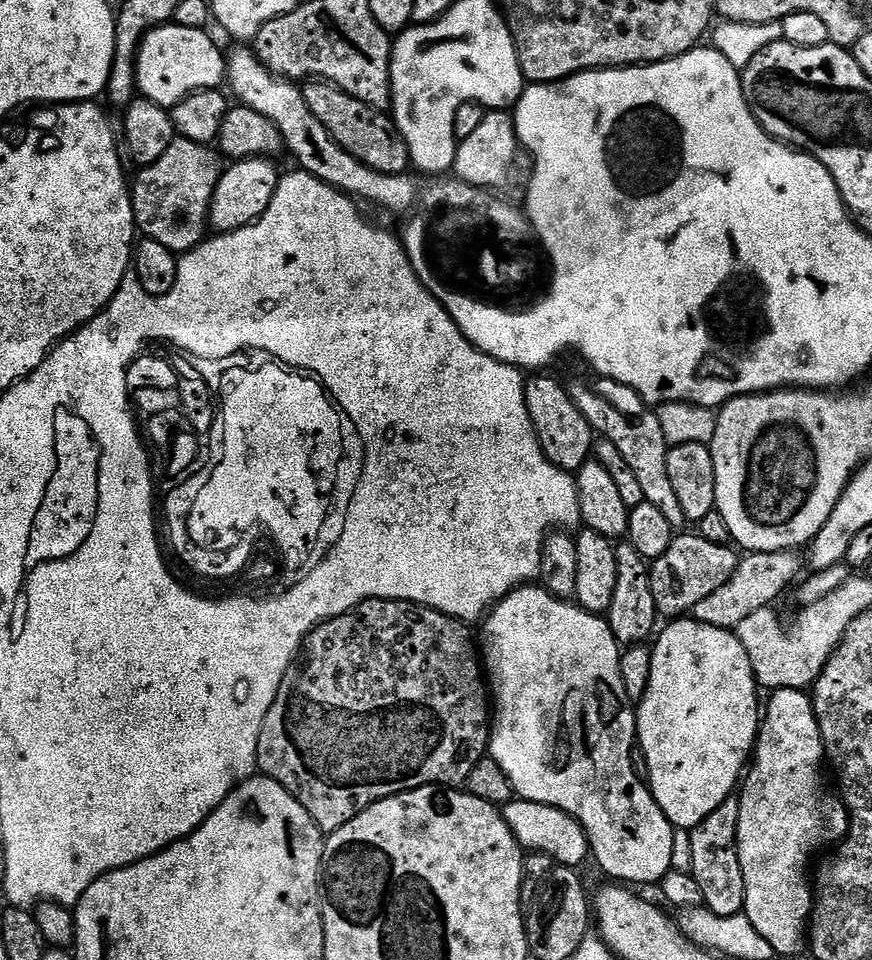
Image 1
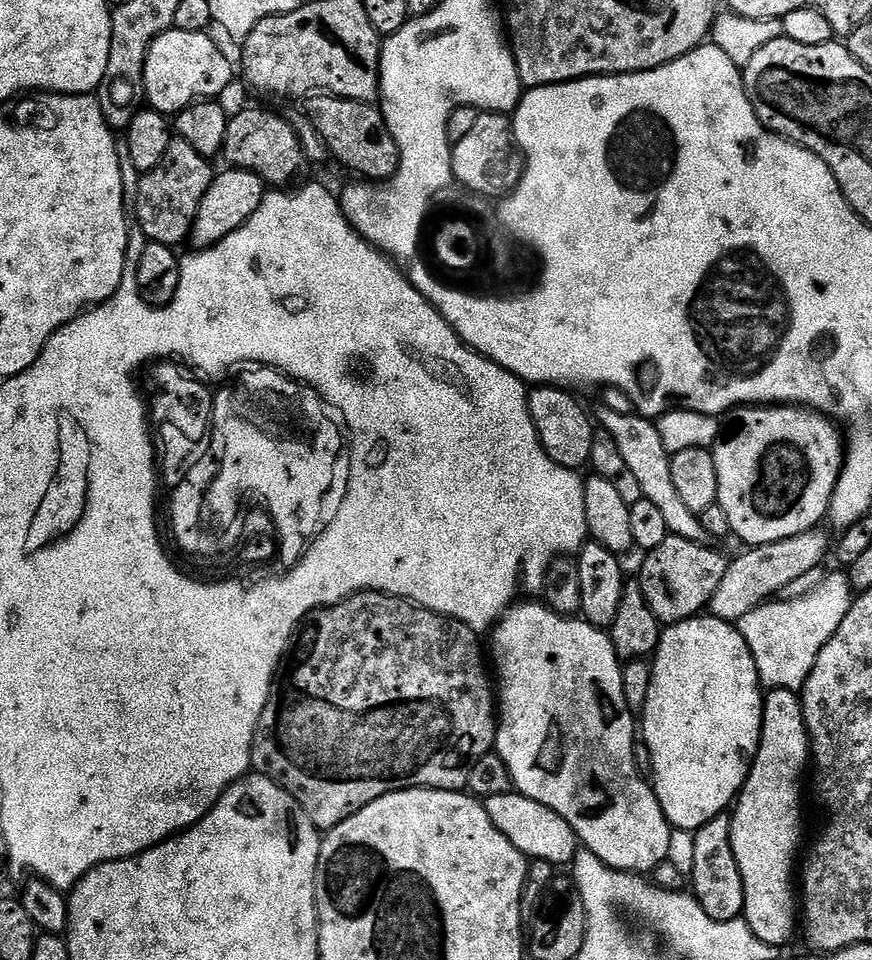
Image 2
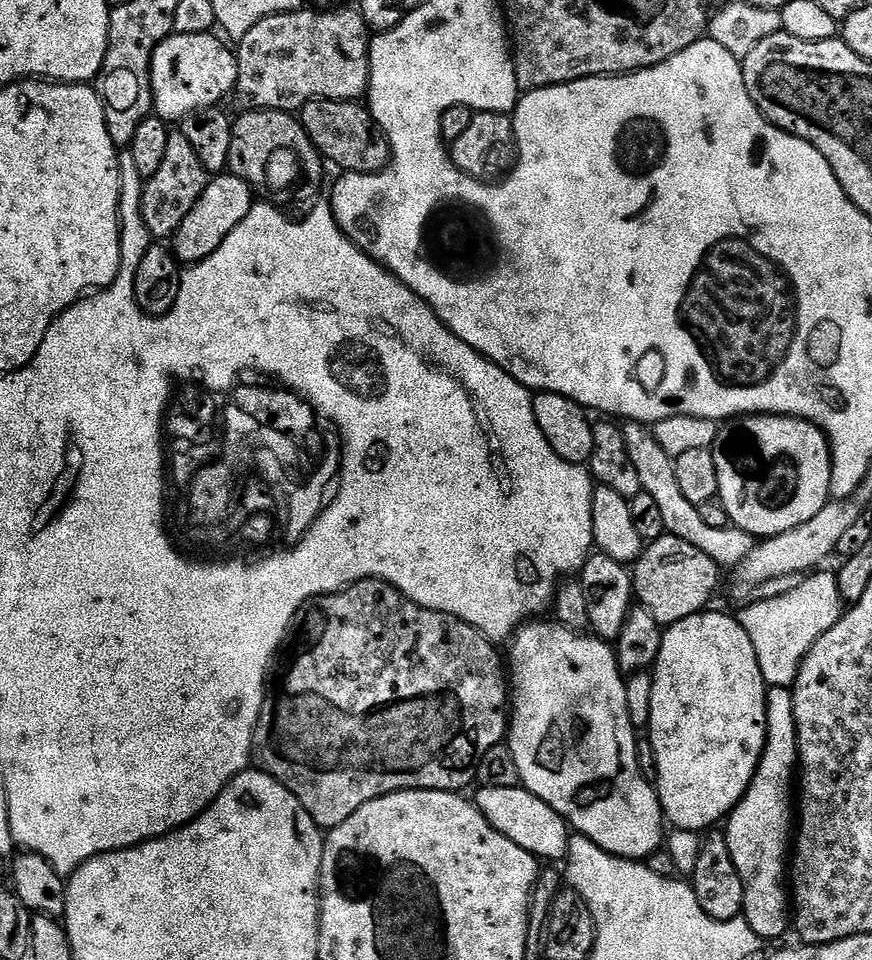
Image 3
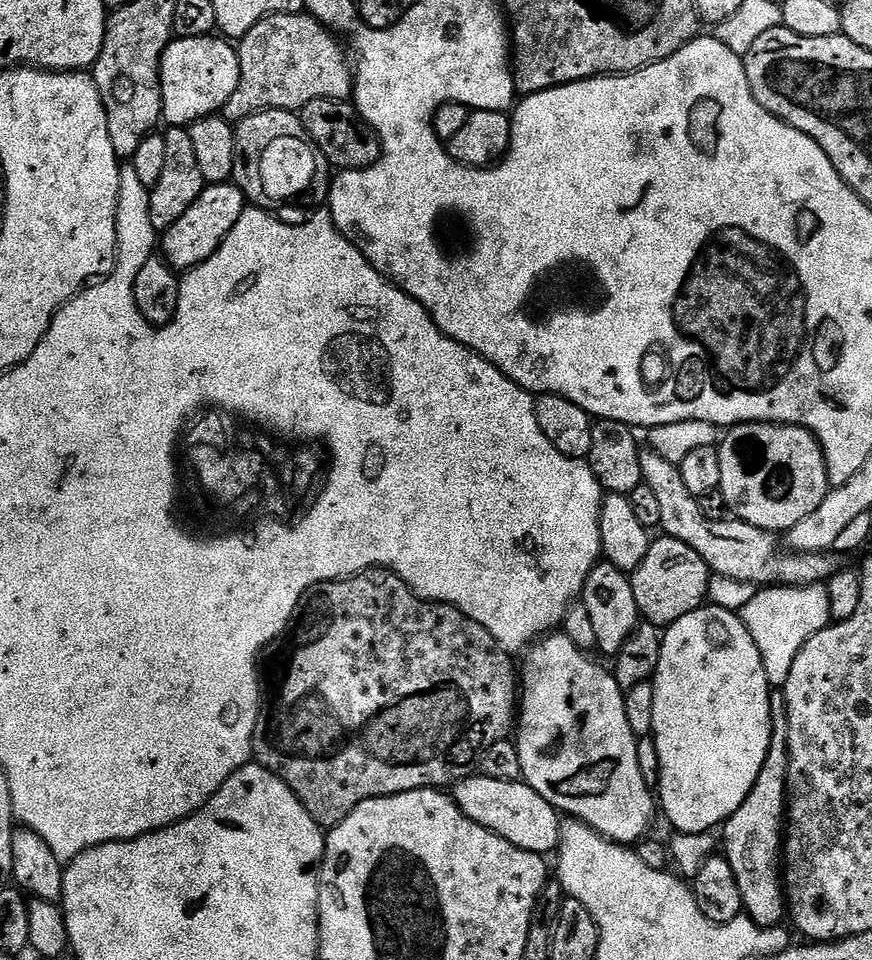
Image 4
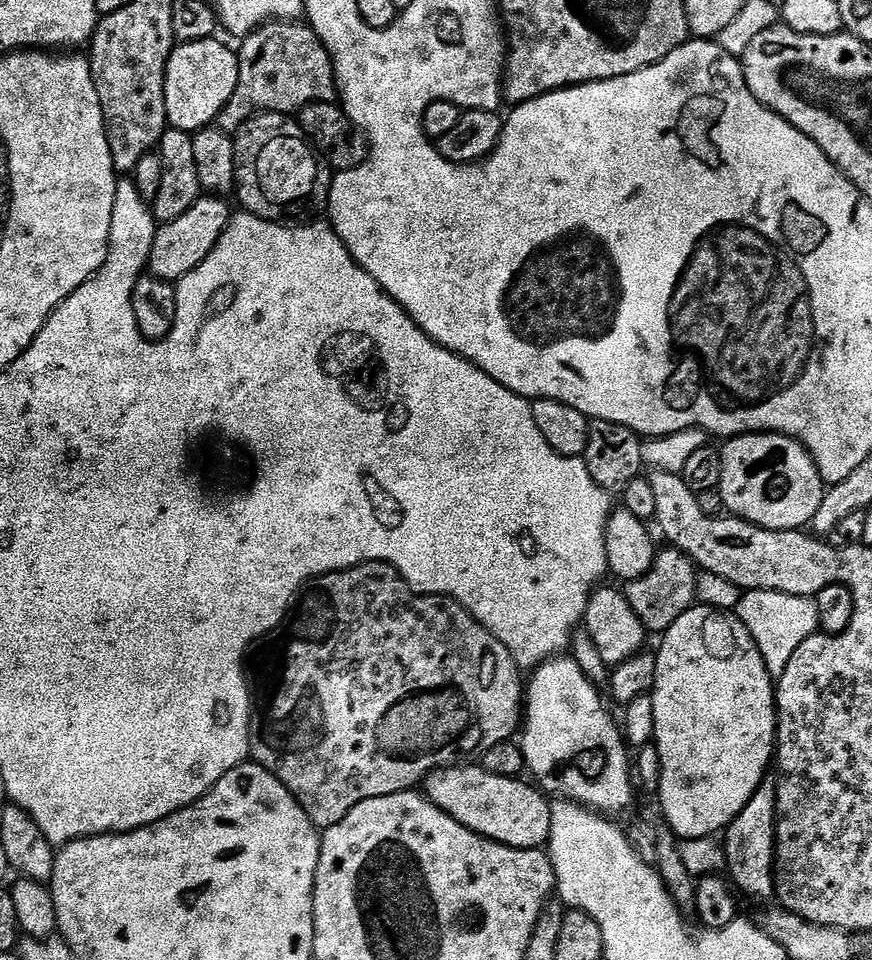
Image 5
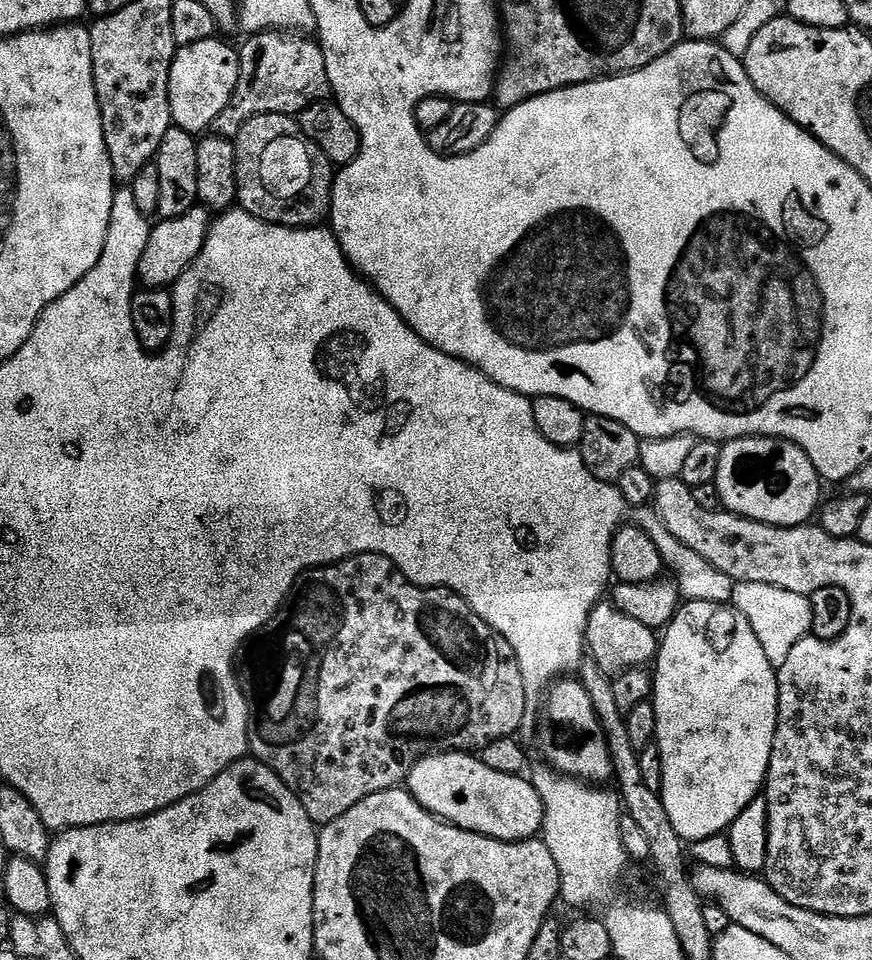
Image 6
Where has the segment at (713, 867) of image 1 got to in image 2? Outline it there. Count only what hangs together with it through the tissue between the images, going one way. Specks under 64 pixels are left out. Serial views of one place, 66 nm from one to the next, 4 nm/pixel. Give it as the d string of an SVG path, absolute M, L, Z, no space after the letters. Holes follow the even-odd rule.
M721 814L710 818L702 827L694 833L694 866L690 875L690 892L696 897L696 901L706 910L714 922L730 922L739 920L744 914L744 891L742 890L742 874L738 874L738 861L734 859L734 850L730 842L730 830L732 829L731 815Z

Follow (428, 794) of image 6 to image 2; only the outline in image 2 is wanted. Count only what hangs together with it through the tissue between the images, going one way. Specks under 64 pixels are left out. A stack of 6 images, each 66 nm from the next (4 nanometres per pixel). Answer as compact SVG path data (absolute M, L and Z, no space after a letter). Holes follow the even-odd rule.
M515 790L506 794L494 794L494 798L486 801L490 814L490 822L514 842L518 851L532 860L545 860L557 866L571 865L578 851L576 832L550 806L542 806L542 802L534 802L534 798L526 798L521 792Z

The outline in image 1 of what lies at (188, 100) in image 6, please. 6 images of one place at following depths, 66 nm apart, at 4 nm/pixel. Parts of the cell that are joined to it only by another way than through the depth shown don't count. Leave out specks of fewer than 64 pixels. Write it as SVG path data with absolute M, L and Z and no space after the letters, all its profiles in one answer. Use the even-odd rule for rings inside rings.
M161 24L144 36L136 56L136 86L145 100L171 109L192 92L220 88L226 80L226 56L202 28Z

